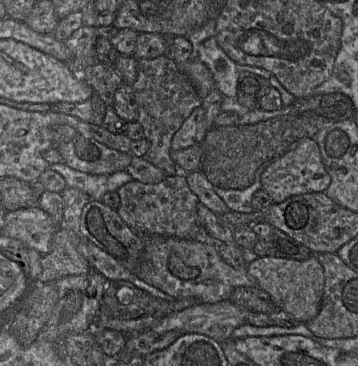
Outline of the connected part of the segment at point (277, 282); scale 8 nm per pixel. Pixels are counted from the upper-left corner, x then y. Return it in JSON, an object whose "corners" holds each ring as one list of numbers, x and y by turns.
{"corners":[[316,254,306,260,258,256,247,265,247,272,256,279,257,286,270,296,277,309,285,311,299,323,310,321,319,313,324,291,324,272]]}

